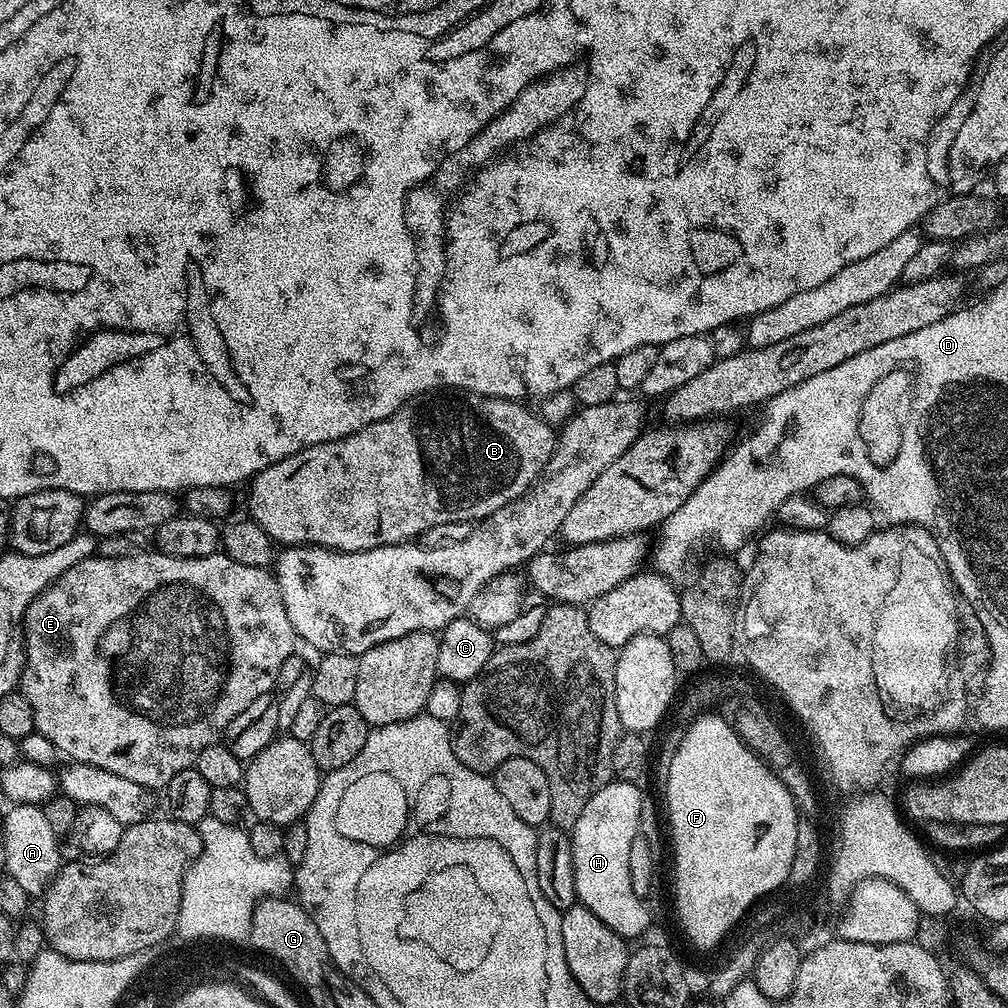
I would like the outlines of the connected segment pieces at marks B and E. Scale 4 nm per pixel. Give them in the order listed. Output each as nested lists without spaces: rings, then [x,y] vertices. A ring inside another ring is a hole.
[[[449,391],[447,394],[425,394],[413,398],[404,404],[390,418],[382,418],[346,438],[338,438],[334,442],[326,442],[318,446],[304,448],[290,458],[282,458],[282,462],[274,462],[257,476],[253,476],[248,488],[247,515],[273,542],[280,546],[293,544],[313,544],[319,548],[333,548],[336,552],[361,552],[387,544],[406,544],[423,537],[426,530],[434,526],[442,526],[450,522],[479,522],[485,520],[494,510],[502,510],[510,502],[525,495],[528,489],[540,479],[544,467],[550,462],[552,452],[558,443],[557,433],[537,414],[523,403],[514,400],[503,400],[493,396],[480,396],[476,392]]]
[[[145,550],[126,558],[110,558],[109,556],[97,554],[90,557],[89,560],[78,562],[78,566],[70,566],[70,570],[66,570],[66,574],[62,574],[58,579],[52,581],[39,596],[28,601],[28,607],[22,613],[22,640],[23,636],[24,656],[22,655],[18,690],[26,698],[26,702],[30,702],[30,710],[34,714],[35,731],[41,732],[46,738],[50,738],[50,742],[54,742],[57,753],[61,757],[69,756],[67,759],[77,764],[90,764],[93,767],[122,775],[122,777],[128,778],[149,790],[163,789],[176,774],[193,767],[198,754],[202,754],[202,750],[206,750],[206,746],[221,743],[222,737],[228,731],[230,722],[234,722],[234,718],[238,718],[238,714],[242,714],[242,710],[246,710],[246,706],[250,706],[250,702],[254,702],[259,696],[268,696],[271,693],[271,688],[275,689],[277,687],[278,670],[282,670],[282,662],[286,662],[286,658],[293,656],[297,651],[296,644],[298,645],[296,631],[294,626],[290,626],[290,617],[287,616],[286,606],[282,602],[280,587],[275,575],[269,569],[242,566],[242,562],[234,562],[234,558],[223,554],[203,556],[202,558],[178,558],[177,556],[168,556],[159,550]]]

